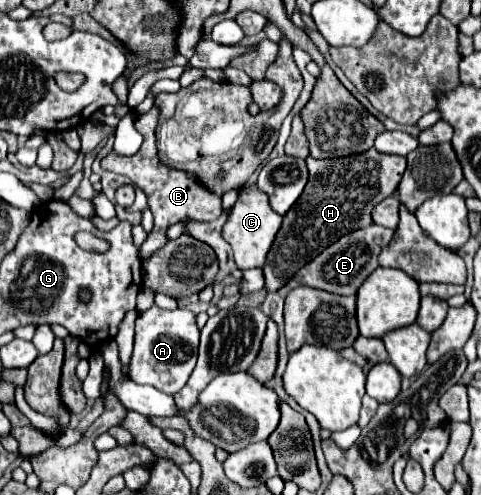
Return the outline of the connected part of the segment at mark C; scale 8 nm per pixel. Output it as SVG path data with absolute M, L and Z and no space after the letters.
M253 185L251 189L241 189L239 199L223 227L223 237L233 247L235 263L241 271L265 265L267 253L273 245L273 239L275 239L279 227L281 227L281 217L271 209L267 197L257 189L257 185Z

